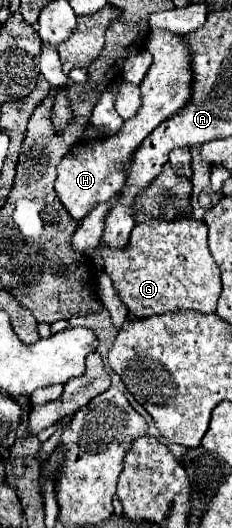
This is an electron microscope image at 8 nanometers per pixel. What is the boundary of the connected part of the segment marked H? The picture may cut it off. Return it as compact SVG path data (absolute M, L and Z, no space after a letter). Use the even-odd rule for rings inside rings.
M153 31L147 39L147 49L153 55L153 63L139 85L141 107L135 117L125 121L121 131L111 137L103 137L97 141L79 141L57 165L55 191L75 221L81 221L99 203L107 201L113 193L119 193L125 187L127 169L133 159L133 153L159 123L171 117L189 99L191 73L187 45L183 43L183 39L169 31Z

